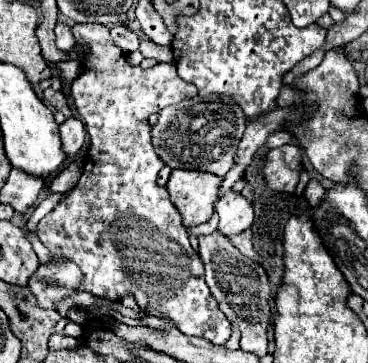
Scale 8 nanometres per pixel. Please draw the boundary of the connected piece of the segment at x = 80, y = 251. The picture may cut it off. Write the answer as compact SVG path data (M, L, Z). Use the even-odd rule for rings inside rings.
M78 23L72 27L72 33L76 37L76 45L88 51L82 61L84 71L78 75L78 79L74 79L70 95L88 131L88 155L92 162L85 163L78 185L68 191L66 199L38 223L36 233L58 261L72 259L76 265L80 265L82 273L86 275L84 287L80 291L108 299L118 299L126 293L132 293L142 309L146 309L150 315L172 319L184 335L204 337L216 345L224 345L230 337L230 323L218 309L218 303L204 281L204 265L190 245L188 231L182 225L178 209L174 203L170 203L166 187L156 183L164 161L154 151L152 125L148 123L152 113L160 113L168 105L176 105L194 97L196 87L176 75L174 62L160 62L152 69L130 65L126 53L112 43L110 27L100 23Z

